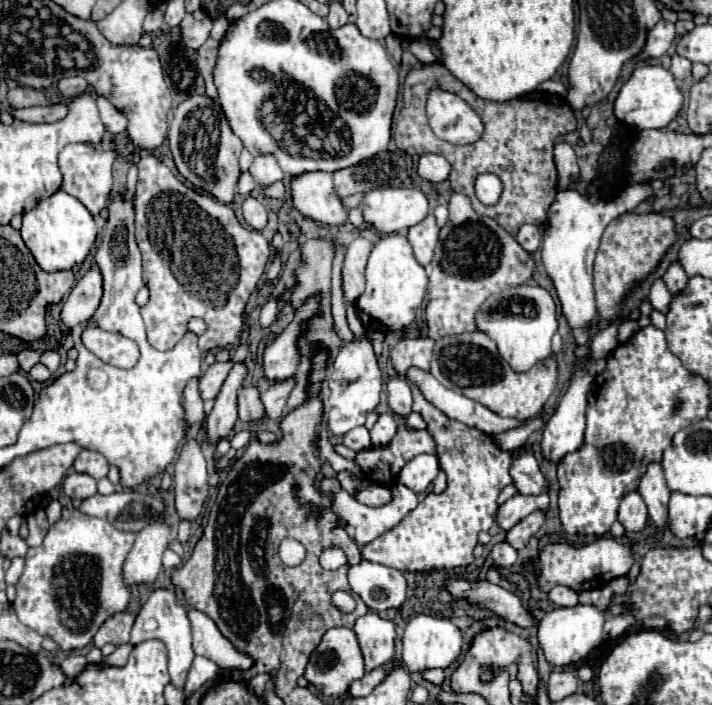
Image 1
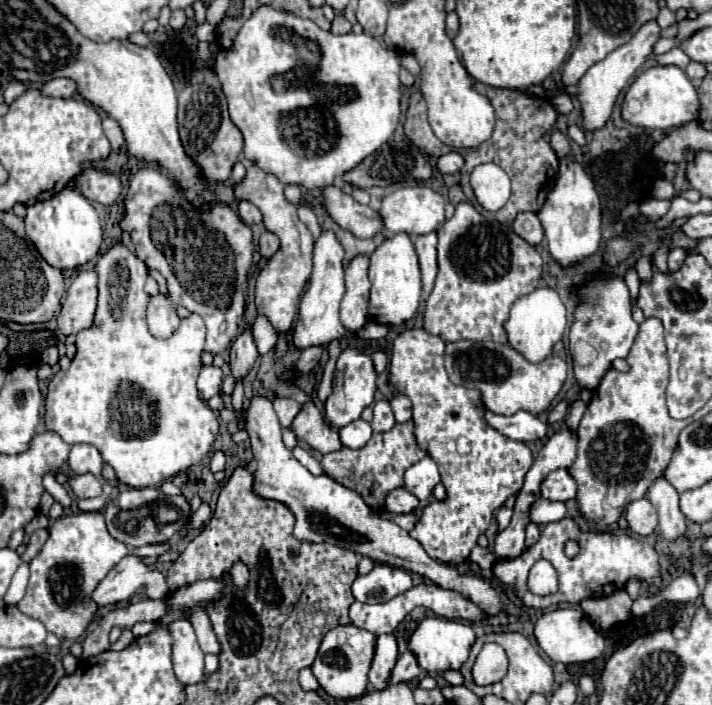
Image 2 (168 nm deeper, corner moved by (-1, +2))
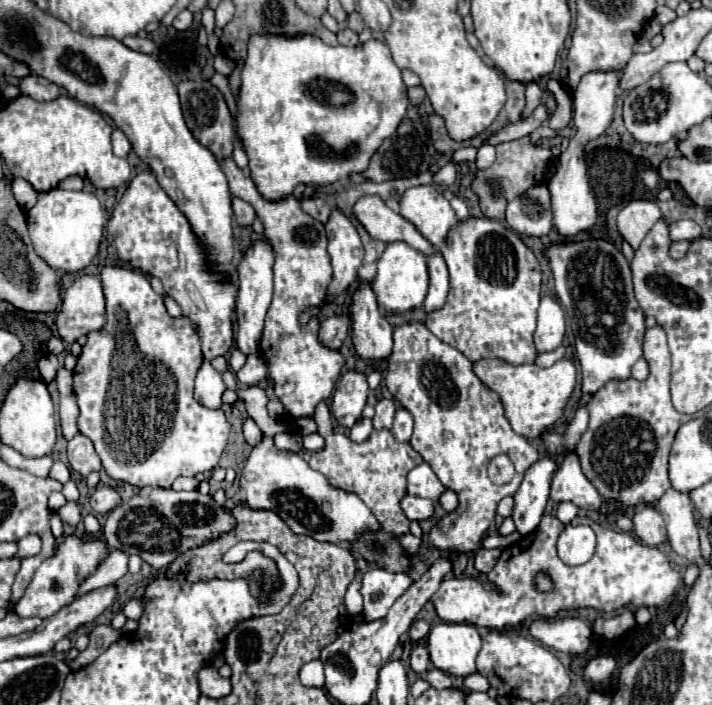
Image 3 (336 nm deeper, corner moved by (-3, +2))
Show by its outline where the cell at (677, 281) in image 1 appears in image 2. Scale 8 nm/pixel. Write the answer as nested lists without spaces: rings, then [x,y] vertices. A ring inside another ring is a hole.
[[[682,248],[670,250],[670,254],[668,254],[668,270],[678,272],[684,260],[686,260],[686,250],[682,250]]]

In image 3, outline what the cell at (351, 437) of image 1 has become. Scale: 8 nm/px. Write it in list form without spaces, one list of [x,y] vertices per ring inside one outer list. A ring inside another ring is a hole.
[[[360,418],[358,422],[356,422],[356,426],[352,426],[352,430],[350,430],[350,438],[354,440],[354,442],[364,442],[370,434],[372,434],[372,420],[368,420],[368,418]]]

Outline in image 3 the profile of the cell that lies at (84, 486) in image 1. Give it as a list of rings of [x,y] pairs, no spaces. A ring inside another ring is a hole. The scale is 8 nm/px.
[[[100,484],[100,486],[94,490],[92,498],[90,498],[90,506],[92,506],[92,510],[94,510],[96,514],[108,514],[108,512],[114,510],[120,502],[122,502],[120,494],[118,494],[114,488],[104,486],[104,484]]]

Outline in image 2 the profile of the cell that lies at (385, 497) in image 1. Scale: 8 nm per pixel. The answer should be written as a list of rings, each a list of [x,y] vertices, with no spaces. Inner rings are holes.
[[[396,488],[396,490],[392,490],[392,492],[386,494],[384,508],[386,508],[388,512],[402,514],[402,512],[414,510],[418,504],[420,504],[420,500],[418,500],[412,492],[408,492],[406,488]]]

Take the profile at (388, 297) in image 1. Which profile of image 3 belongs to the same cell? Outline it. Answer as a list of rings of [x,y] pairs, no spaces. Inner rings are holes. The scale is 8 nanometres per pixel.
[[[392,242],[386,246],[384,254],[378,258],[378,274],[372,284],[376,300],[384,312],[400,314],[420,306],[428,292],[428,268],[426,256],[406,242]]]

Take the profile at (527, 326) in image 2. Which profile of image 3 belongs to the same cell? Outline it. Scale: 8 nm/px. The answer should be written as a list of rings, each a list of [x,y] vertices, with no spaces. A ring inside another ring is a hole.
[[[544,296],[538,308],[538,328],[534,332],[534,344],[538,352],[550,352],[556,350],[562,344],[562,336],[566,330],[566,320],[560,304]]]

